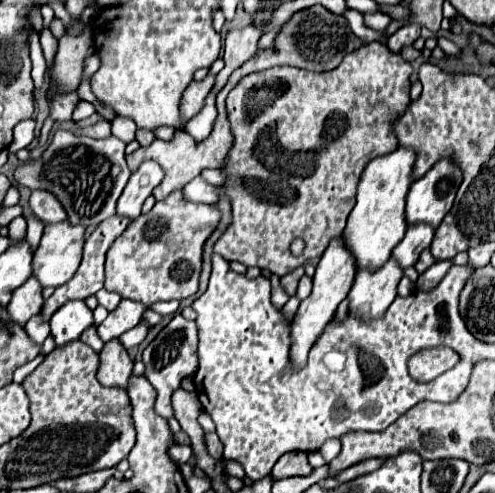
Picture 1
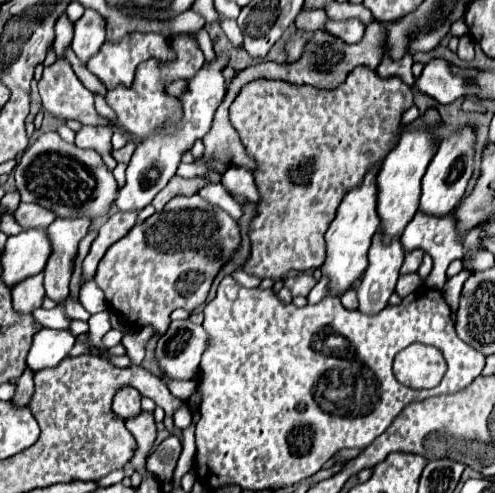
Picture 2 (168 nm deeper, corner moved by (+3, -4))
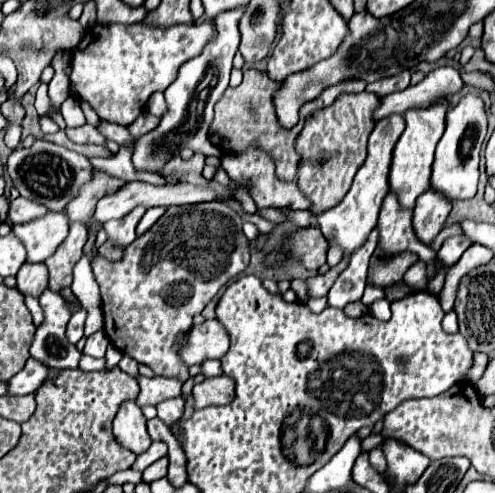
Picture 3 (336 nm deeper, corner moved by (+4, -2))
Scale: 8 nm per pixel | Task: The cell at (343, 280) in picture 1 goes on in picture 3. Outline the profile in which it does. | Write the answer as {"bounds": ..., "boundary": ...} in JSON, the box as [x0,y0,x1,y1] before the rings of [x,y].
{"bounds":[283,114,405,254],"boundary":[[[391,114],[389,118],[383,118],[381,122],[377,122],[375,130],[369,136],[369,150],[367,150],[367,160],[363,162],[363,166],[357,170],[351,190],[345,194],[345,198],[341,200],[341,204],[337,204],[331,210],[325,210],[321,214],[313,214],[313,212],[301,212],[301,210],[283,210],[289,216],[289,222],[297,224],[297,226],[317,226],[325,238],[331,238],[329,242],[343,248],[347,254],[353,252],[357,246],[361,246],[365,242],[365,238],[369,236],[369,232],[373,230],[373,226],[377,224],[377,216],[379,216],[379,208],[383,198],[389,194],[389,166],[391,166],[391,156],[393,156],[393,148],[399,140],[399,136],[405,130],[405,118],[401,114]]]}

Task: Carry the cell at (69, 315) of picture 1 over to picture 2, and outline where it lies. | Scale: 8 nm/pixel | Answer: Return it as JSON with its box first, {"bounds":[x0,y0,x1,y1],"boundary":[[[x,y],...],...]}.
{"bounds":[26,328,76,372],"boundary":[[[42,328],[38,336],[34,336],[30,356],[26,358],[28,368],[38,372],[42,368],[58,366],[58,362],[70,354],[74,344],[76,344],[76,336],[70,330]]]}

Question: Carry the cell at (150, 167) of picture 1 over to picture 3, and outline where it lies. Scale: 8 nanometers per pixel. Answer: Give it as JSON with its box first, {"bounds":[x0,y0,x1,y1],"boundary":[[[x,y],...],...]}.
{"bounds":[133,6,245,172],"boundary":[[[245,6],[221,12],[213,18],[217,36],[205,44],[199,56],[191,58],[181,66],[177,80],[169,90],[165,90],[169,112],[161,118],[157,130],[145,134],[137,140],[135,152],[133,152],[133,164],[137,170],[149,170],[155,172],[161,168],[169,158],[177,156],[179,150],[191,148],[195,152],[203,152],[207,156],[221,156],[221,150],[209,142],[209,122],[213,120],[213,106],[221,98],[221,92],[229,86],[229,72],[233,56],[239,48],[239,20],[245,12]]]}

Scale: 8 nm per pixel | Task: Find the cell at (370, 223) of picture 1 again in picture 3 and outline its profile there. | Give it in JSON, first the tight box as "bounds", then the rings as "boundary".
{"bounds":[389,100,449,208],"boundary":[[[437,100],[427,108],[419,108],[419,110],[409,110],[405,112],[405,120],[407,120],[407,128],[401,134],[395,150],[393,150],[393,162],[391,162],[391,174],[389,174],[389,184],[391,184],[391,192],[395,192],[399,196],[401,206],[405,208],[413,208],[415,200],[429,190],[431,186],[431,166],[433,166],[433,154],[435,154],[435,146],[439,142],[439,138],[443,136],[445,130],[445,114],[447,114],[447,106],[449,100]]]}

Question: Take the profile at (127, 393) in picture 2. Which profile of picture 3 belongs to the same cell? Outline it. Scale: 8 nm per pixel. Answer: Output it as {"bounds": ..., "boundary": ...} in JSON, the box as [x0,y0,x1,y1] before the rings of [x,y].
{"bounds":[113,400,151,454],"boundary":[[[129,400],[125,402],[125,406],[121,406],[121,410],[117,412],[115,420],[113,420],[113,436],[115,440],[131,450],[133,454],[141,454],[151,446],[151,438],[147,434],[145,428],[145,416],[141,412],[141,408]]]}

